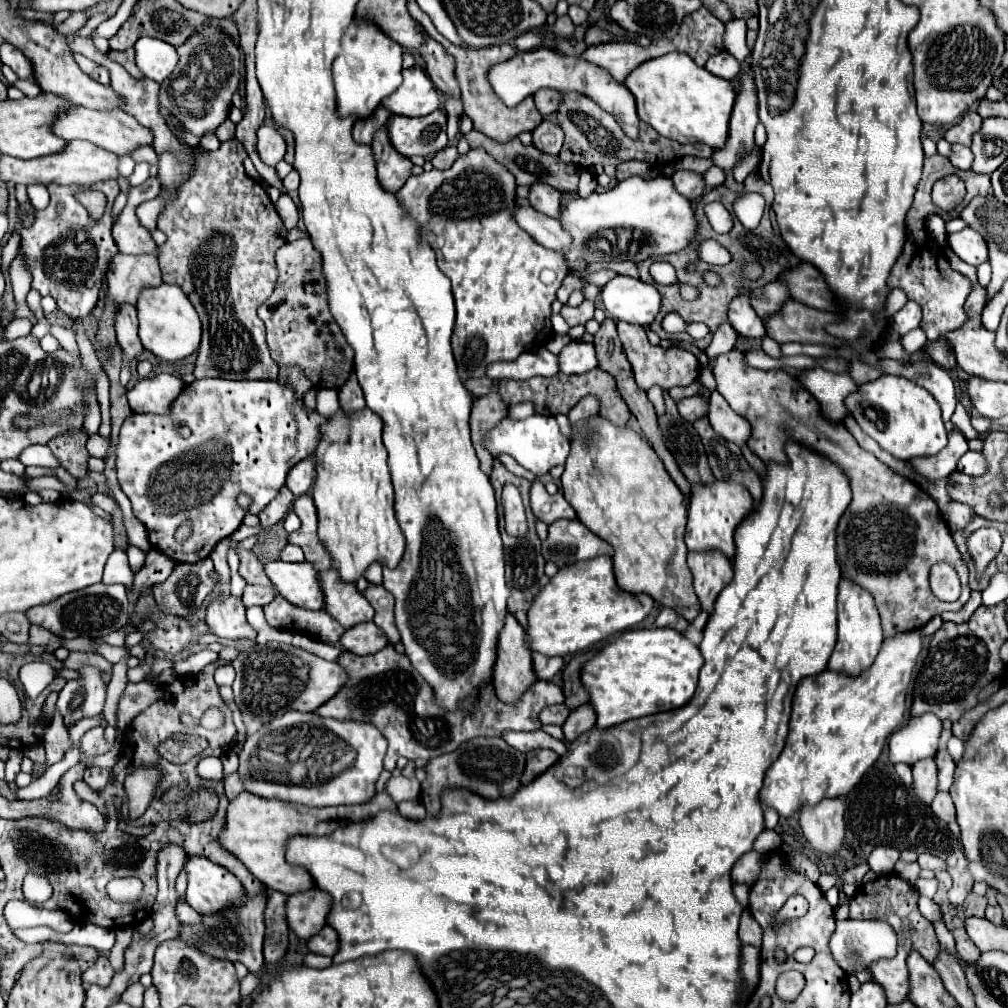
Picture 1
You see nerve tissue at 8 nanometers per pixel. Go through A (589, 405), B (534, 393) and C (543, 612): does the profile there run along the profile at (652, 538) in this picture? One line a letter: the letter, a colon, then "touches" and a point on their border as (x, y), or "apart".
A: touches (585, 420)
B: touches (612, 422)
C: touches (627, 590)

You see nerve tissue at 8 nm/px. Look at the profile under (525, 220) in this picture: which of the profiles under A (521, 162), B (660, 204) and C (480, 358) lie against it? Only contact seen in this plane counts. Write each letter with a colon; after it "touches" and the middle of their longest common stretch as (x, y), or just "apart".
A: apart
B: touches (566, 231)
C: touches (532, 235)

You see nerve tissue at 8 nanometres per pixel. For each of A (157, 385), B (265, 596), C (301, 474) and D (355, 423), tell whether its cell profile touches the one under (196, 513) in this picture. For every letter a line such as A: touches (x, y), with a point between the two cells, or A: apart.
A: touches (161, 413)
B: apart
C: touches (292, 467)
D: touches (319, 436)

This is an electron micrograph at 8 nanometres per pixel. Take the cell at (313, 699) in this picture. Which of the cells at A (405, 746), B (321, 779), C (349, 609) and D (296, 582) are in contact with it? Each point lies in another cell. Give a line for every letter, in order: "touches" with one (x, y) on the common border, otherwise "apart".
A: touches (339, 688)
B: touches (279, 715)
C: apart
D: apart

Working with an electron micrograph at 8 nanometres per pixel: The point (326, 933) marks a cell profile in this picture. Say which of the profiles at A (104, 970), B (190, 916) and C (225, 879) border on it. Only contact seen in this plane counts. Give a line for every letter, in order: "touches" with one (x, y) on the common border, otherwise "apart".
A: apart
B: apart
C: apart

